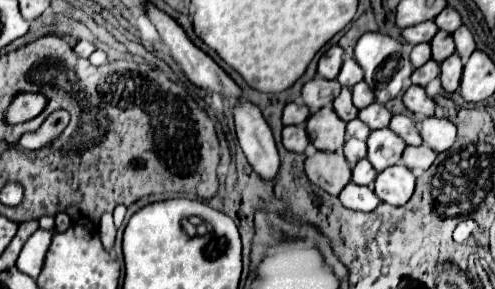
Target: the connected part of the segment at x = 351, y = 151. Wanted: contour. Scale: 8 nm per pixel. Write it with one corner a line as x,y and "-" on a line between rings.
345,138
343,154
345,154
345,158
349,160
349,164
355,166
355,162
361,160
361,158
365,158
365,154
367,154
365,142
361,142
361,140
357,140
357,138

